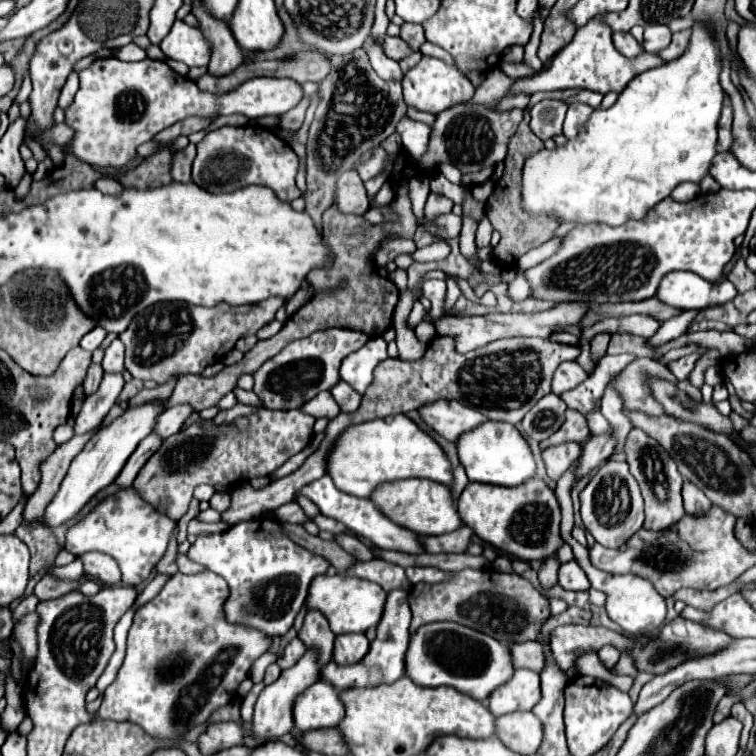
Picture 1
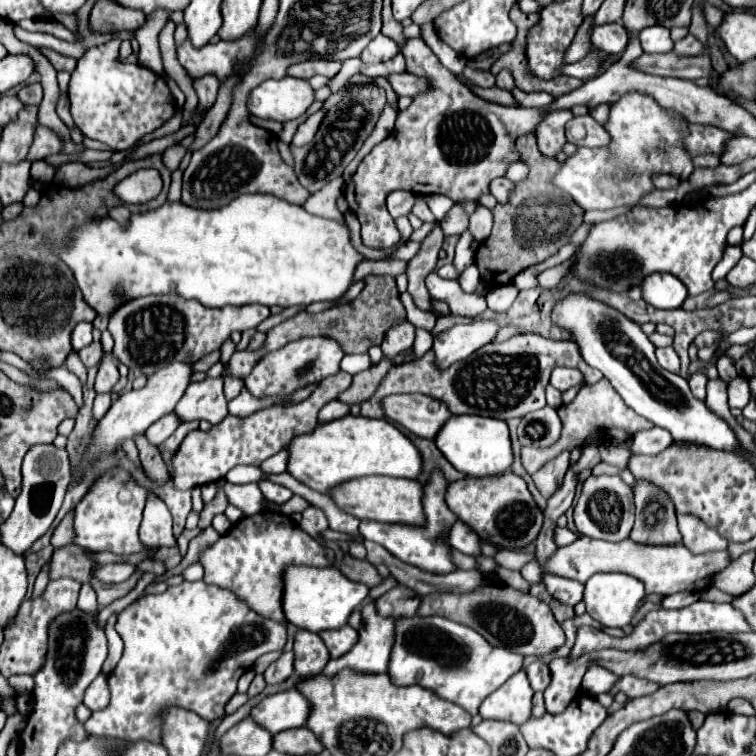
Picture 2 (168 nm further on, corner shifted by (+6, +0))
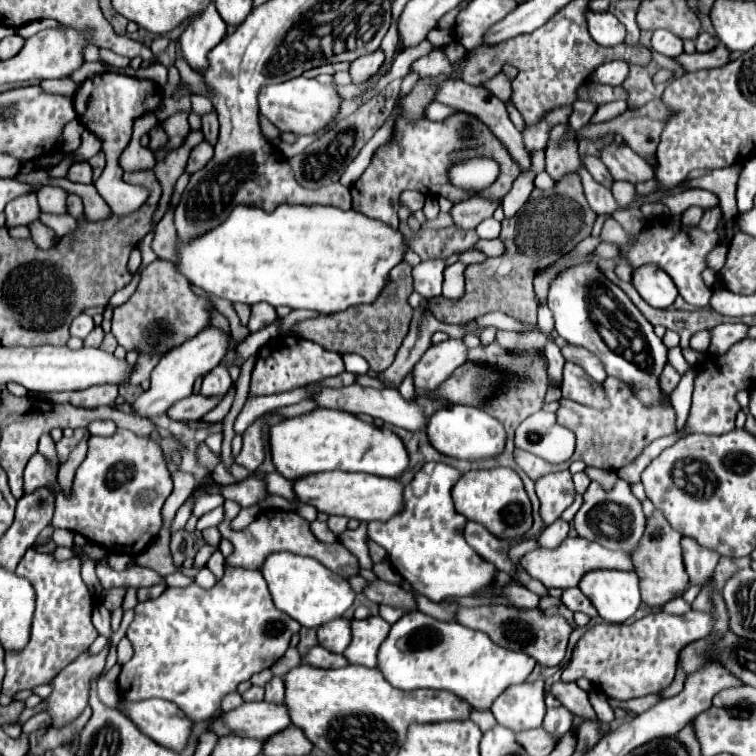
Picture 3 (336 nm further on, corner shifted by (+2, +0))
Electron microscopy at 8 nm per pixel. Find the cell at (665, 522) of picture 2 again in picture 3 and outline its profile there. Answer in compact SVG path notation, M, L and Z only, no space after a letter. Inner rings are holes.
M654 511L654 515L648 519L642 541L632 555L632 563L636 563L636 575L640 579L642 603L646 603L648 607L662 607L688 587L688 575L682 563L680 539L682 535L668 525L664 515L660 511Z

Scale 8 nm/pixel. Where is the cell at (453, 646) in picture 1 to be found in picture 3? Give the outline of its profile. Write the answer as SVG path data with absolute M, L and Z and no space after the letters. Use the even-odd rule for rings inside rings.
M412 611L402 615L390 629L388 639L380 645L380 671L384 679L402 691L442 689L466 699L474 709L490 709L494 699L510 685L526 681L536 661L524 653L498 647L482 631L468 629L460 623L446 623Z

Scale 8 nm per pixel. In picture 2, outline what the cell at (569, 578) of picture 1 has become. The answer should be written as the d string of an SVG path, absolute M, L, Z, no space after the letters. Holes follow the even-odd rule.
M544 575L542 581L544 581L546 589L550 591L550 595L562 603L576 605L582 599L582 593L584 593L582 583L576 583L572 579L564 579L558 575Z

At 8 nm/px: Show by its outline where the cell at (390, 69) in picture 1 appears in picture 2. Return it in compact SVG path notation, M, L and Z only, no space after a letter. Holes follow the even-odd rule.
M392 73L386 77L388 83L392 85L392 89L396 91L396 95L408 95L408 97L414 97L416 93L424 91L426 89L426 81L424 79L416 79L416 75L412 73Z

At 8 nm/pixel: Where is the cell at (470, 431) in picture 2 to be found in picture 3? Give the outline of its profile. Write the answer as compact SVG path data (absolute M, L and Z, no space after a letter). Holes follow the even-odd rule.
M442 407L434 411L432 417L428 419L426 435L436 451L466 461L496 457L504 449L504 439L506 439L504 427L494 417L476 407Z

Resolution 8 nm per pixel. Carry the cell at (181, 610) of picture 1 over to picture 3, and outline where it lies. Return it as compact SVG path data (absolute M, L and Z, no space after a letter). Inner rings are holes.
M228 567L226 575L212 589L202 589L196 583L184 589L166 587L158 599L136 605L136 617L126 631L126 637L134 647L134 657L122 667L118 679L122 695L128 701L152 697L180 701L180 709L184 709L192 721L200 721L200 717L214 717L220 709L222 697L236 691L238 683L250 679L254 673L270 669L284 655L298 629L300 623L274 607L260 571Z

